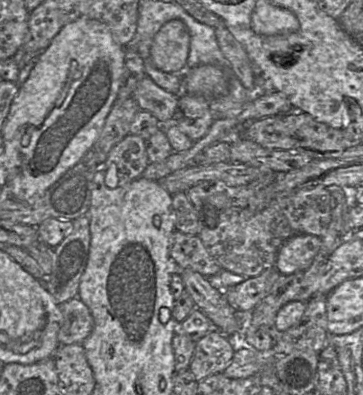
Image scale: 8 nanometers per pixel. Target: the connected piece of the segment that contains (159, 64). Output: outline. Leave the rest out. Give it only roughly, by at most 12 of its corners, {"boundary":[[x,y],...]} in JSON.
{"boundary":[[174,19],[153,38],[153,65],[166,73],[187,68],[190,34]]}

